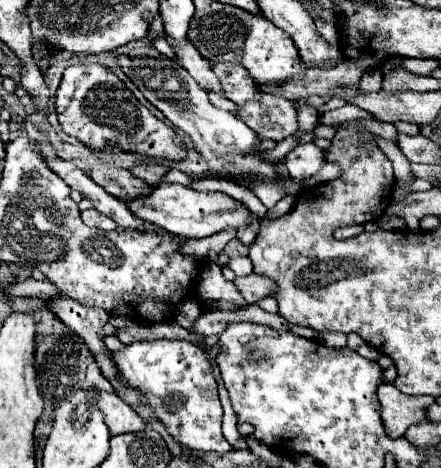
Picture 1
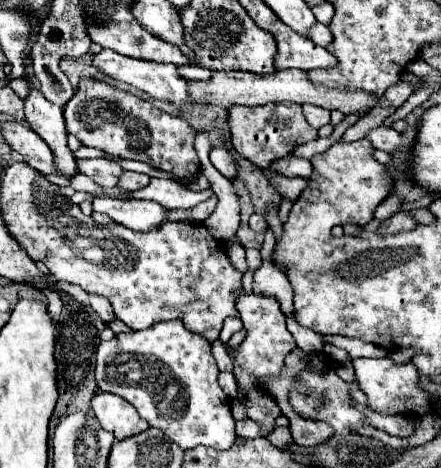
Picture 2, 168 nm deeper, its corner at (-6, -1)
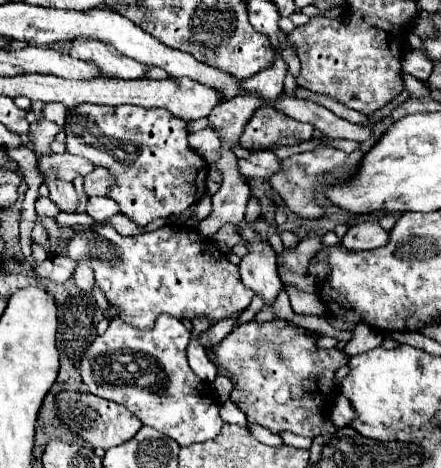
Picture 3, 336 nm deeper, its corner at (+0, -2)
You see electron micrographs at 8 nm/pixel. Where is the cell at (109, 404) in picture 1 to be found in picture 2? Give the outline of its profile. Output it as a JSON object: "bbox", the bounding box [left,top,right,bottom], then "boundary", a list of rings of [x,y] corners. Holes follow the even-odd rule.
{"bbox":[91,393,149,441],"boundary":[[[97,393],[91,399],[91,409],[99,419],[99,425],[105,431],[111,431],[119,441],[149,429],[149,423],[139,417],[137,409],[113,393]]]}

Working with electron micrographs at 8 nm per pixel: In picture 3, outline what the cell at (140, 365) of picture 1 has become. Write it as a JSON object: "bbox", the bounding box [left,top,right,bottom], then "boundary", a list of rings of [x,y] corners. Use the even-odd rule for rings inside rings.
{"bbox":[81,314,223,446],"boundary":[[[161,314],[149,332],[135,330],[123,320],[113,318],[107,332],[97,336],[87,350],[81,362],[81,378],[91,394],[123,404],[145,426],[153,426],[179,446],[213,440],[219,436],[223,420],[209,384],[187,364],[189,342],[191,332],[169,314]]]}

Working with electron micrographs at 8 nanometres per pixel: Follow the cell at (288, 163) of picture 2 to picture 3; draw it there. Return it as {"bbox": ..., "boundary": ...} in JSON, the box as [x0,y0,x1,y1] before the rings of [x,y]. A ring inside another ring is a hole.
{"bbox":[239,150,283,178],"boundary":[[[271,150],[251,152],[247,160],[239,160],[239,170],[245,178],[269,178],[281,170],[283,160]]]}

